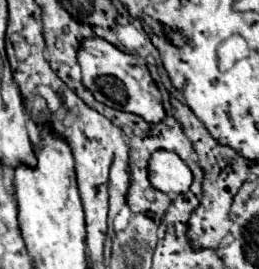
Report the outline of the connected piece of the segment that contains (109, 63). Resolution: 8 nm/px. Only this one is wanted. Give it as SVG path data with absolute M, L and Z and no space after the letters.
M89 37L81 43L77 51L77 63L81 67L83 75L83 85L93 93L93 97L113 109L135 113L143 117L147 123L159 123L165 117L163 103L161 103L161 93L147 69L145 63L141 63L135 55L125 53L111 45L105 39L99 37Z

